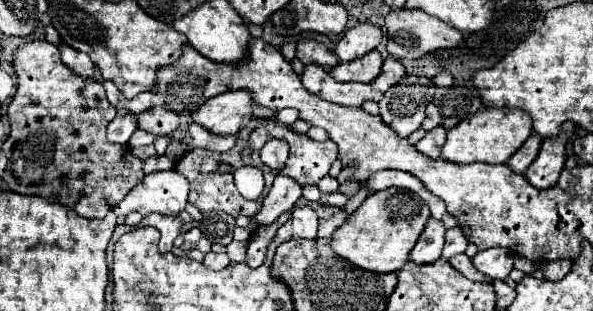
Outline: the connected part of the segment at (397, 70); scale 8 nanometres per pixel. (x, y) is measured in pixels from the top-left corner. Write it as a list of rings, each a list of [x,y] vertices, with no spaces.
[[[386,59],[384,65],[382,65],[382,75],[378,75],[378,79],[374,79],[374,89],[376,91],[388,91],[392,85],[396,85],[400,79],[404,77],[404,67],[400,61],[394,61],[394,59]]]

